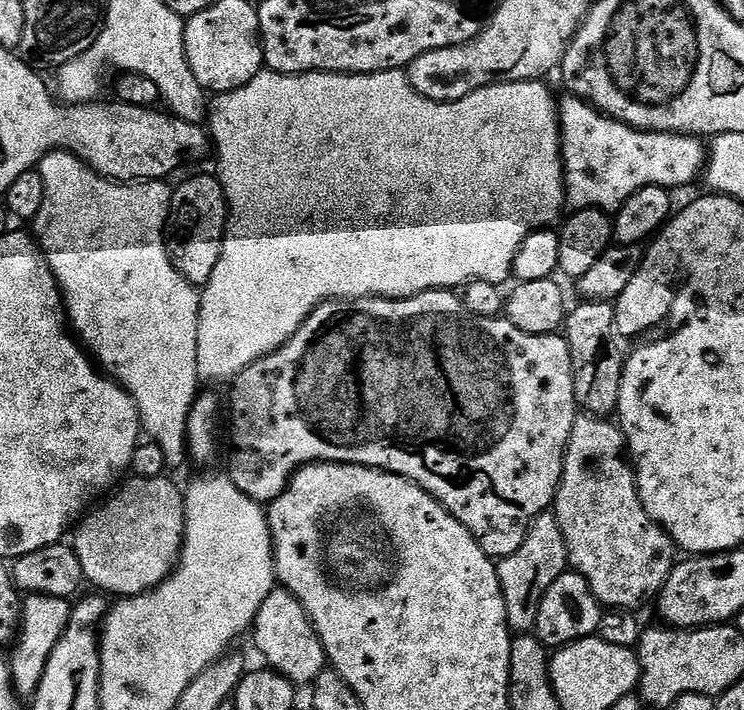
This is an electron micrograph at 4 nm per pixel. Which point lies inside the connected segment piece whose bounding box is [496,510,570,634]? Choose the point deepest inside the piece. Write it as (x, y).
(525, 576)

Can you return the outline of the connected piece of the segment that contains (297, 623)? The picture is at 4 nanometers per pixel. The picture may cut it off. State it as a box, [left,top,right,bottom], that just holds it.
[250,586,326,686]

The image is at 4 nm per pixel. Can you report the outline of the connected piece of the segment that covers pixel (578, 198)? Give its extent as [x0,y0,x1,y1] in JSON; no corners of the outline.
[558,94,706,214]

